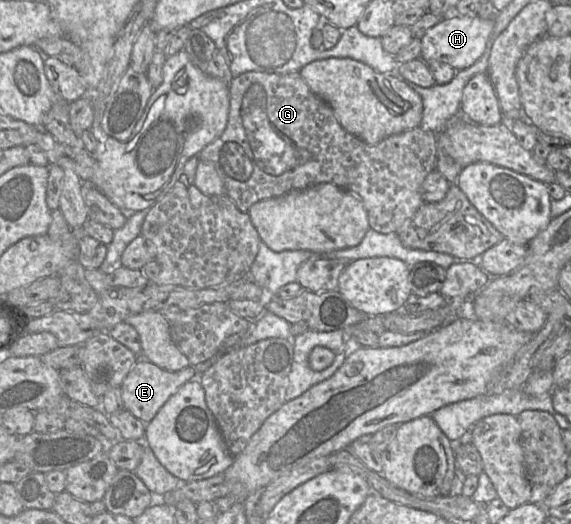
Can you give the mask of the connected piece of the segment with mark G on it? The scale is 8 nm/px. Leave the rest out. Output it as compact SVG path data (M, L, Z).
M246 72L235 76L229 83L230 107L228 121L223 133L213 142L205 146L199 153L202 160L210 161L216 168L219 176L225 185L227 195L241 212L249 211L249 208L256 202L280 197L288 192L307 189L323 183L334 184L344 190L352 192L361 199L367 211L369 226L380 233L397 232L404 225L408 224L424 203L421 196L421 186L426 176L435 170L437 160L437 134L433 131L424 131L420 127L404 131L386 137L376 145L368 145L358 137L347 132L335 117L330 105L316 96L301 77L299 72L288 74L268 74L263 72Z

